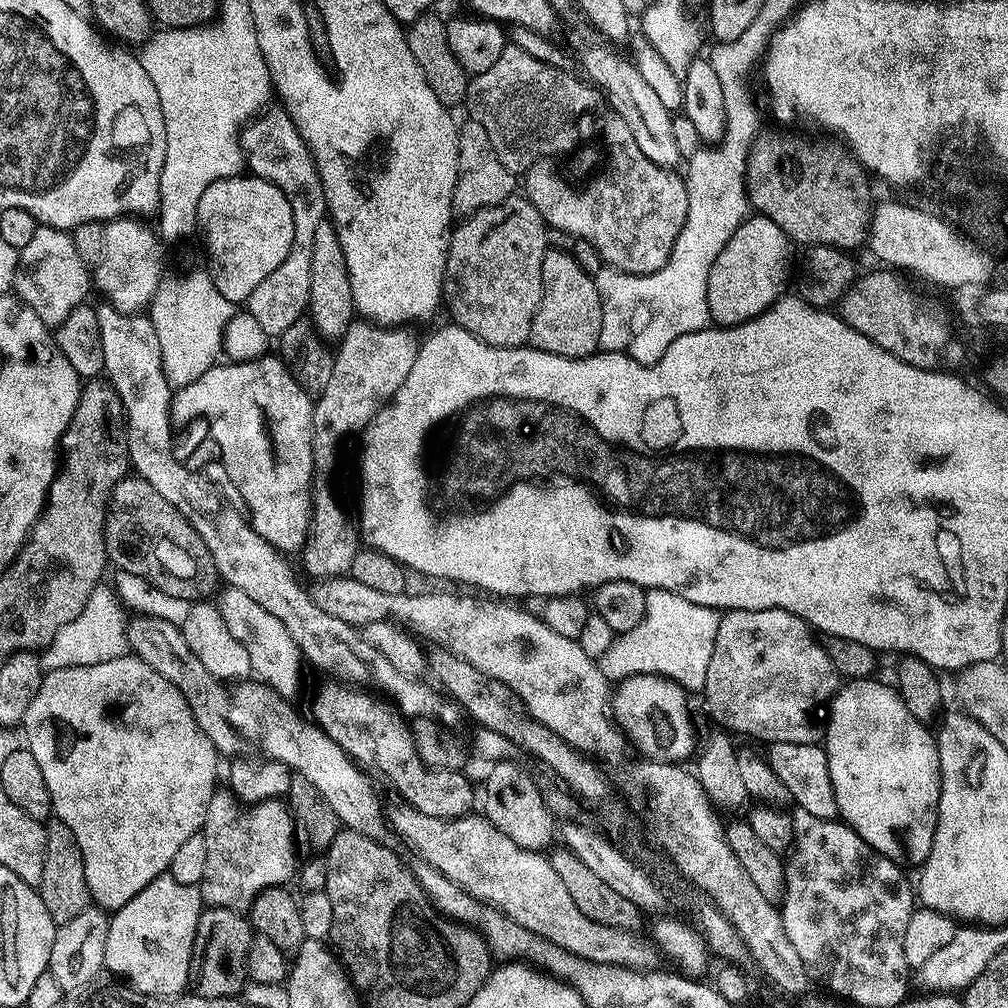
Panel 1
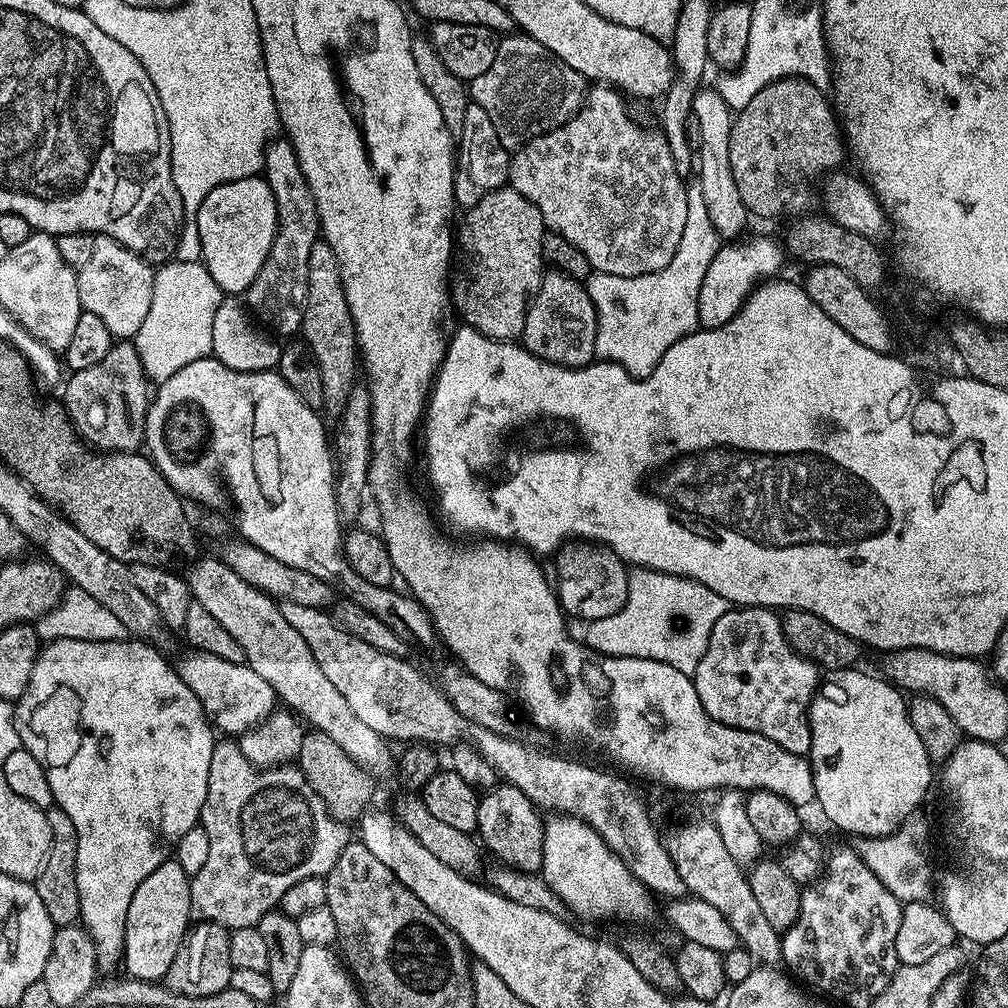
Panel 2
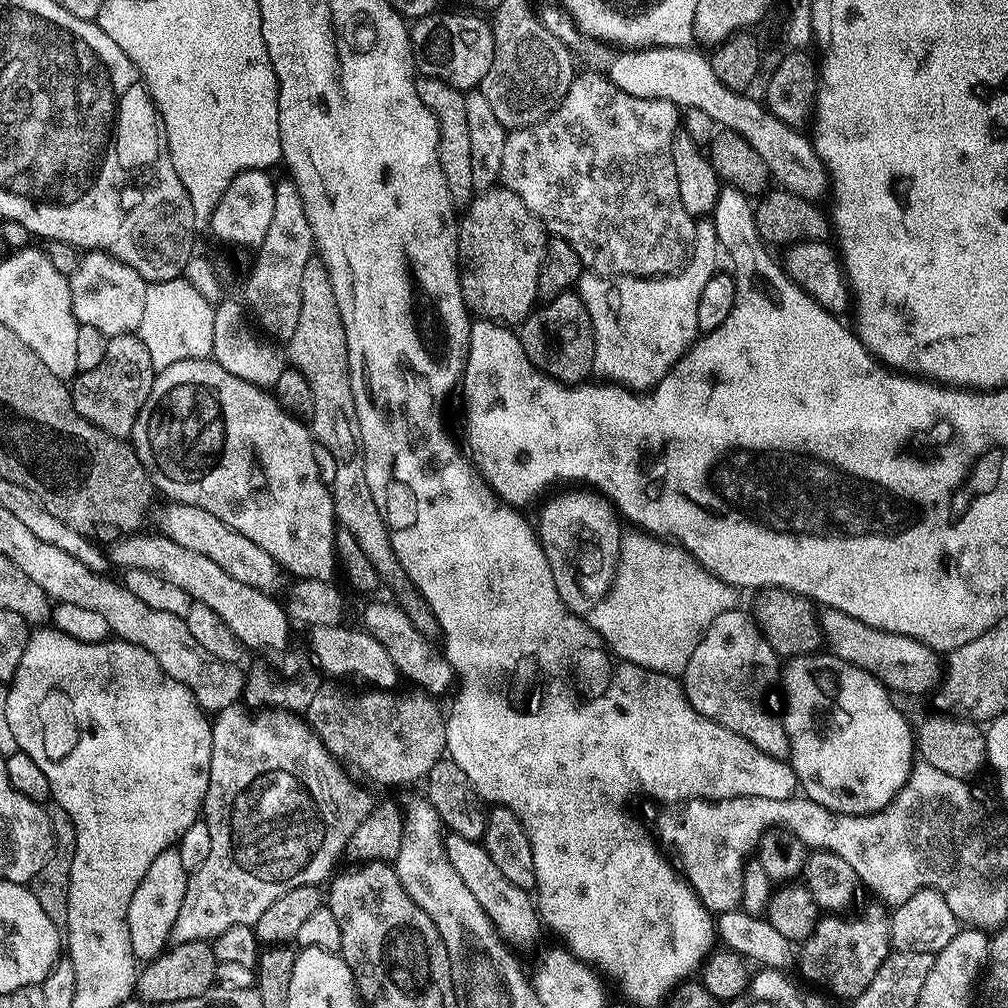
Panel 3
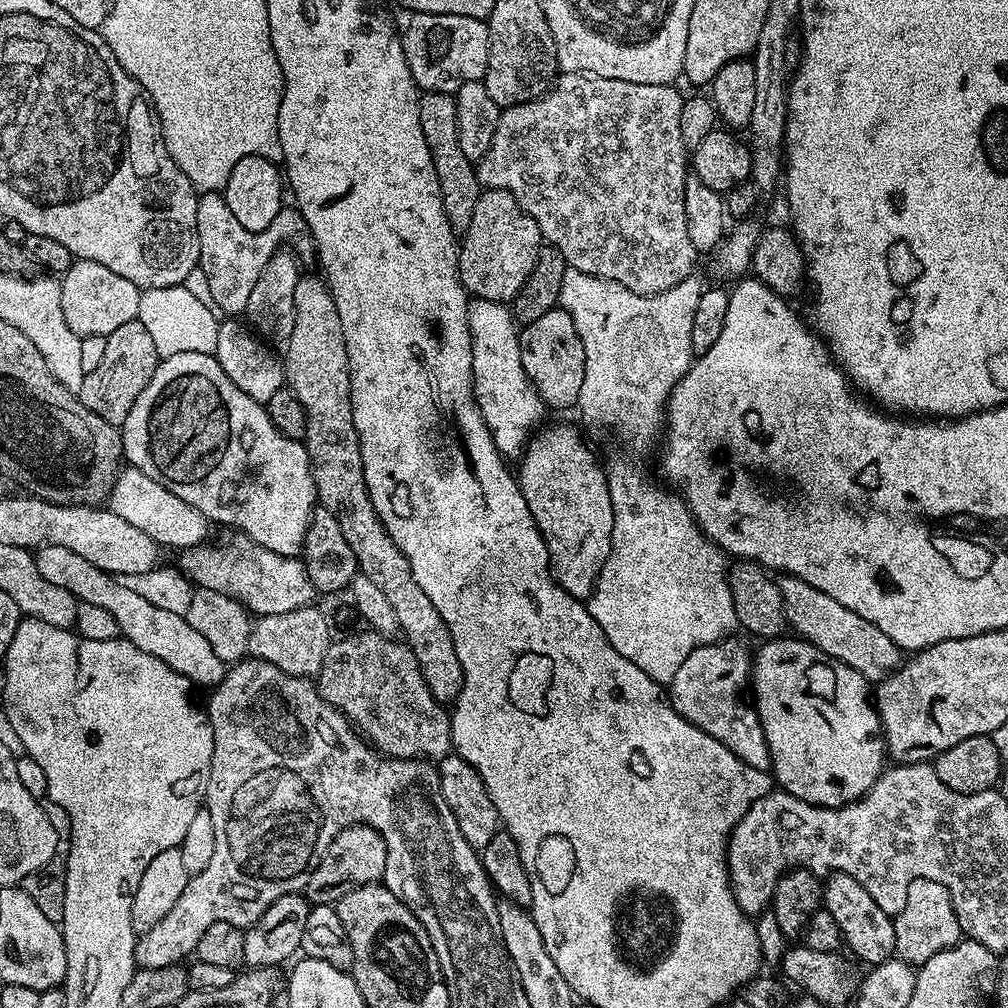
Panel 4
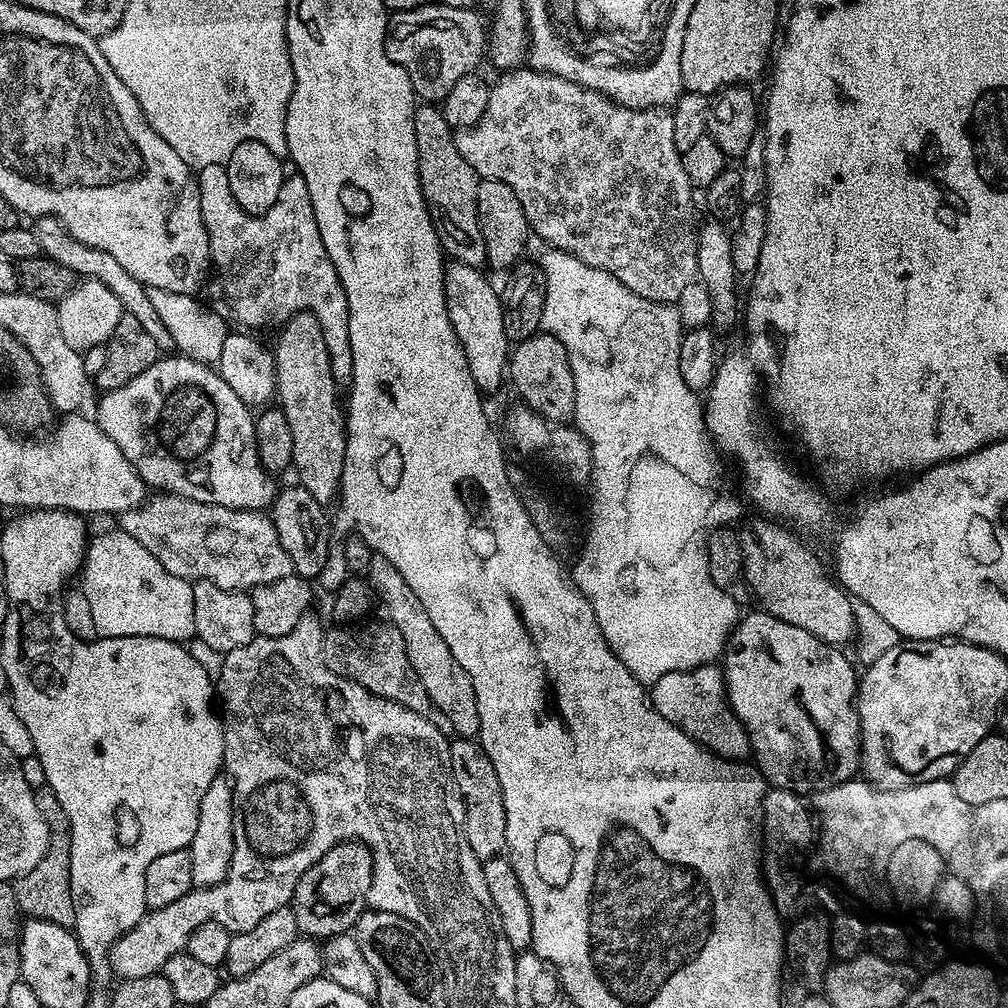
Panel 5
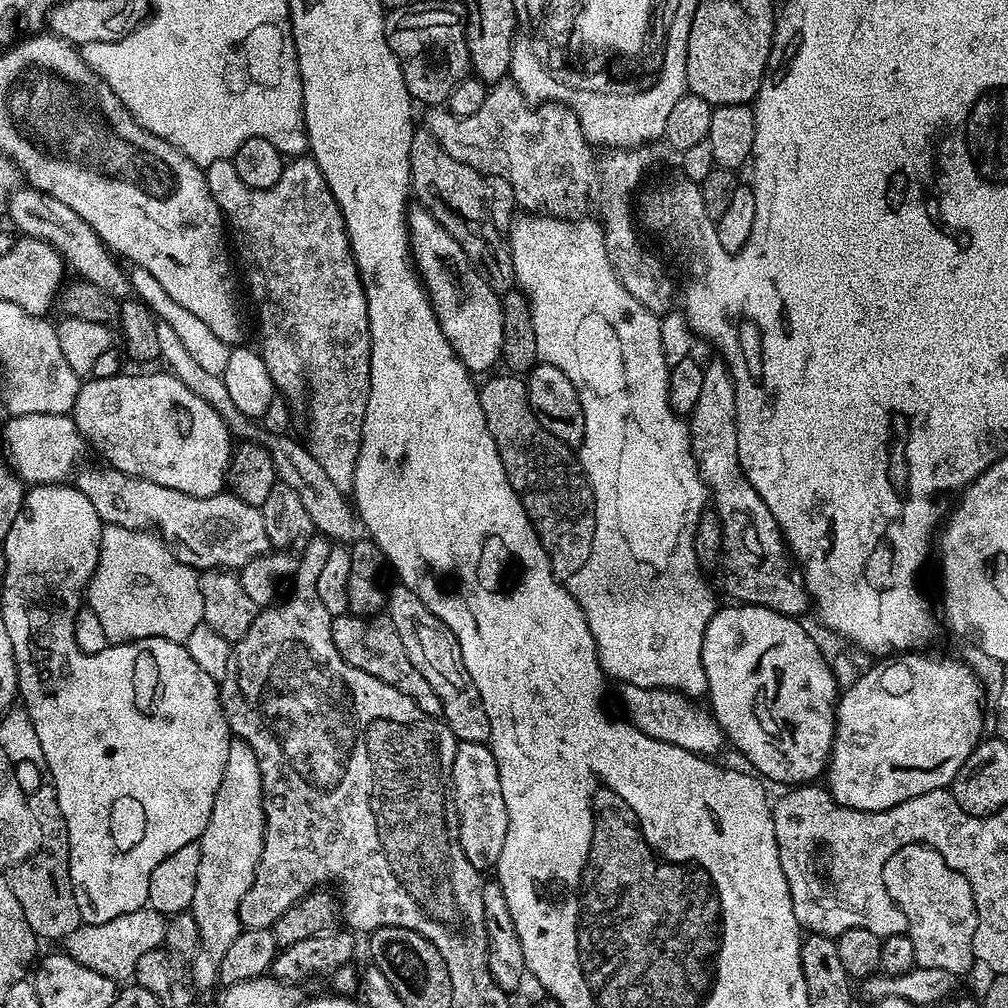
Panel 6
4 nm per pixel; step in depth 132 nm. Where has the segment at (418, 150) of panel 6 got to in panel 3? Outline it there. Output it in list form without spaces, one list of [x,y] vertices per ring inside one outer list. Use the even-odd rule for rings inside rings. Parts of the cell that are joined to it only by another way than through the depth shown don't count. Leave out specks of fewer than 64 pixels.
[[[417,75],[415,77],[418,98],[434,114],[440,131],[438,158],[442,166],[442,174],[446,174],[446,186],[450,190],[450,198],[457,206],[467,206],[473,198],[470,167],[470,125],[466,123],[466,95],[461,89],[450,86],[433,76]]]

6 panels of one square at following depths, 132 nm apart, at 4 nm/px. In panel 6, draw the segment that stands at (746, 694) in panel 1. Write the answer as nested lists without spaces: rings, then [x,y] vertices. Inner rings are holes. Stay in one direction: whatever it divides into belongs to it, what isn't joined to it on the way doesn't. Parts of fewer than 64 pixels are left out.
[[[624,684],[621,689],[620,700],[628,707],[627,719],[638,730],[642,730],[642,734],[655,740],[670,742],[682,750],[690,750],[695,756],[705,758],[715,757],[715,752],[720,747],[725,747],[726,737],[723,729],[720,728],[720,723],[707,707],[699,708],[696,705],[699,703],[695,699],[683,696],[680,692],[671,692],[668,688],[636,688],[633,684]]]

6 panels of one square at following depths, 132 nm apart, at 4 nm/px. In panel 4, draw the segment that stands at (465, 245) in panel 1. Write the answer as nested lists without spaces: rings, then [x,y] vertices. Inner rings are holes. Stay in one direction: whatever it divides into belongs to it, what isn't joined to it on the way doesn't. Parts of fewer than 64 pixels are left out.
[[[484,188],[474,202],[474,218],[458,244],[460,281],[469,297],[508,304],[519,294],[542,247],[538,222],[520,209],[520,204],[501,188]]]

